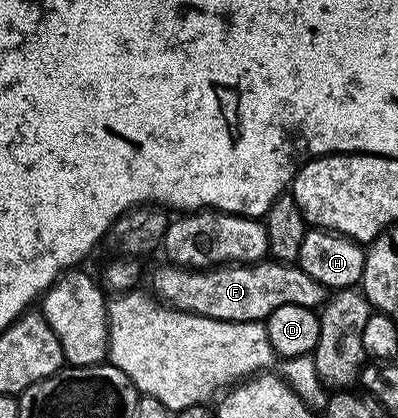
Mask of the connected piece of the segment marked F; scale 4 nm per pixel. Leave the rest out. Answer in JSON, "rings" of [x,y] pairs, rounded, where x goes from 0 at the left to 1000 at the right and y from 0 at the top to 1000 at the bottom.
{"rings":[[[666,617],[638,632],[588,632],[580,636],[545,636],[495,646],[487,641],[452,641],[445,632],[405,629],[405,641],[382,651],[379,696],[427,737],[445,737],[460,746],[485,746],[518,761],[548,761],[568,770],[656,770],[671,766],[698,732],[769,732],[802,739],[824,715],[827,691],[809,684],[809,675],[789,675],[779,656],[769,656],[744,632],[706,632],[701,622]]]}

